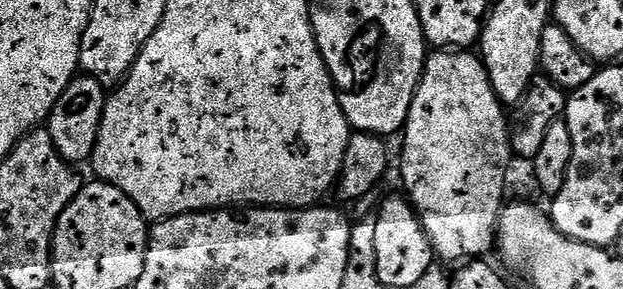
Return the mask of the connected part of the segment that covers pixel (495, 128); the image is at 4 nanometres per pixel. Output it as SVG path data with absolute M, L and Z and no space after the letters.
M438 49L426 56L426 68L422 70L422 79L418 82L418 91L410 106L410 112L406 118L406 126L401 132L402 139L402 183L406 186L405 194L408 196L411 207L418 213L418 219L422 227L428 233L430 243L434 247L435 256L446 263L461 264L463 261L478 261L496 247L498 237L498 218L502 216L502 209L506 195L506 174L510 171L510 128L508 115L504 110L504 104L498 100L498 94L492 89L492 81L488 77L486 67L477 54L467 53L462 49Z

